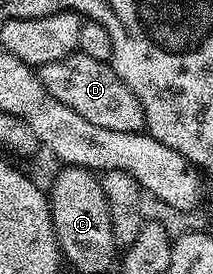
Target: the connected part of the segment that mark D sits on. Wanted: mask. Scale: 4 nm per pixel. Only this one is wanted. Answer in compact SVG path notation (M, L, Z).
M75 52L52 64L37 67L37 72L40 84L44 84L53 98L60 100L60 104L68 104L72 112L80 112L84 120L99 128L112 128L112 132L139 132L146 125L140 100L136 100L132 88L116 76L109 62L92 60L92 56Z

